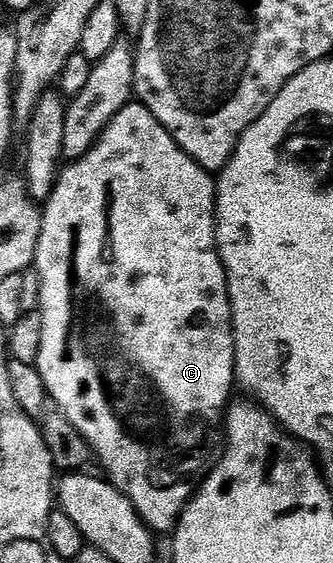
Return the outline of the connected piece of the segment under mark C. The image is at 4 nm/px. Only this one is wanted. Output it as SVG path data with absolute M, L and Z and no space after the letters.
M133 100L121 108L121 112L117 112L115 119L99 137L99 143L84 158L62 167L52 194L42 207L43 227L33 263L33 269L41 280L41 304L37 311L41 316L41 352L37 354L34 367L45 384L47 397L53 406L55 402L54 409L79 433L94 461L96 458L103 465L102 473L106 481L129 499L144 525L159 536L166 530L167 533L174 531L175 523L197 489L197 479L208 469L207 457L211 454L215 433L218 430L220 433L225 411L232 401L231 386L233 390L237 382L227 270L215 244L216 197L217 182L212 171L194 162L175 143L173 136L165 132L153 112L149 112L142 102Z

